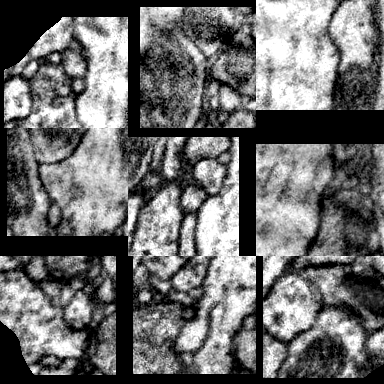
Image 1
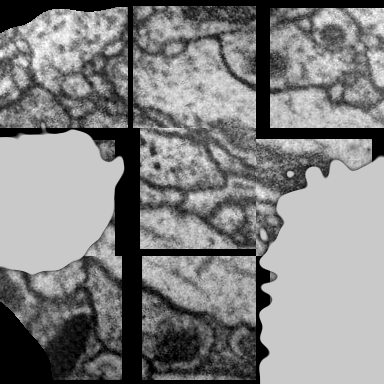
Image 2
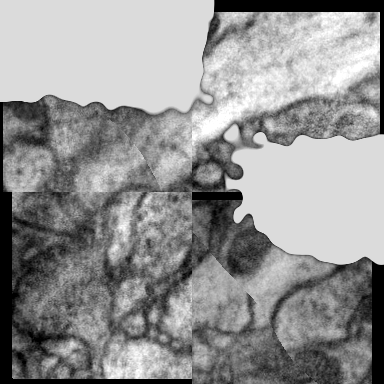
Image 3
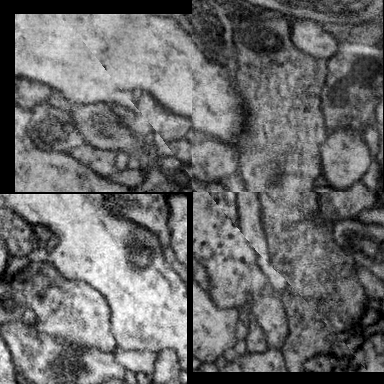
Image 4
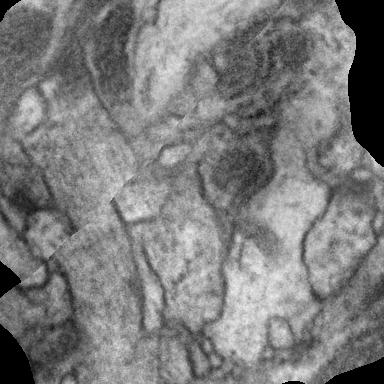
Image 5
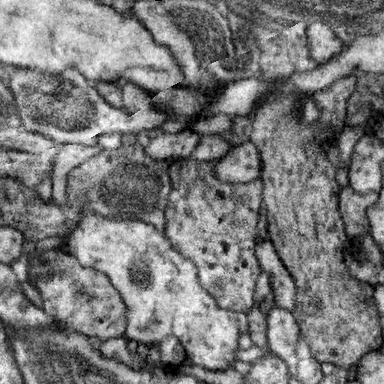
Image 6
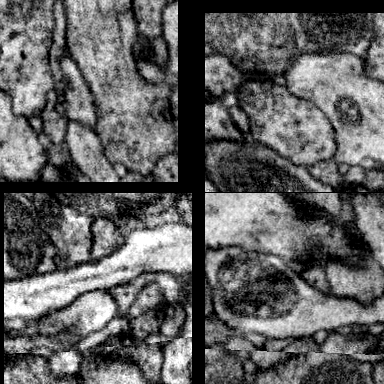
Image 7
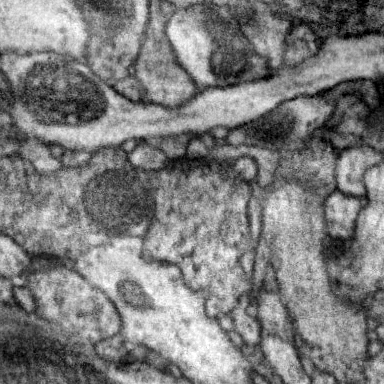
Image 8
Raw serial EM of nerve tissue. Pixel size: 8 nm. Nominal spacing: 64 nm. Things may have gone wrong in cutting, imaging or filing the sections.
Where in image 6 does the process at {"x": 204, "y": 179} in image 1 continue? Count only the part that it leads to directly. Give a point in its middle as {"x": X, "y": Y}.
{"x": 165, "y": 146}

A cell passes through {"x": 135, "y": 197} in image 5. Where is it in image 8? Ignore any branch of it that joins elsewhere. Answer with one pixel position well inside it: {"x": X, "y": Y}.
{"x": 247, "y": 168}

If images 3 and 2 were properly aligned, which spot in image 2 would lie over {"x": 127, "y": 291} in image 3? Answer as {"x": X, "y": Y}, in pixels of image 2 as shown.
{"x": 85, "y": 119}

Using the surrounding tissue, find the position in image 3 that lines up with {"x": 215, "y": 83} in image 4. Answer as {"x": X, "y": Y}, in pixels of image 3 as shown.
{"x": 171, "y": 118}

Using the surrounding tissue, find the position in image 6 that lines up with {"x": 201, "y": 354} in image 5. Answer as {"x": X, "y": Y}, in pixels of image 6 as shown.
{"x": 252, "y": 329}

